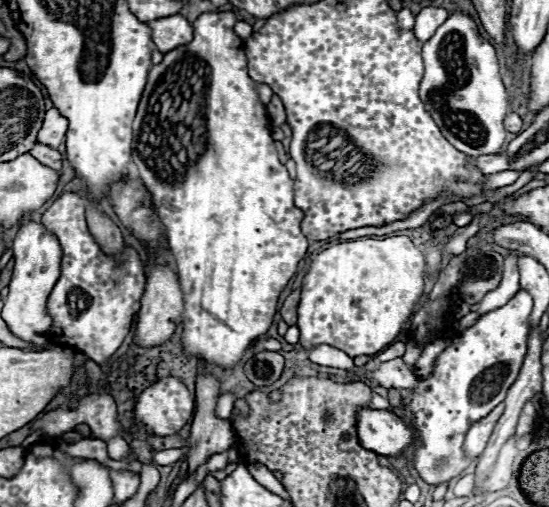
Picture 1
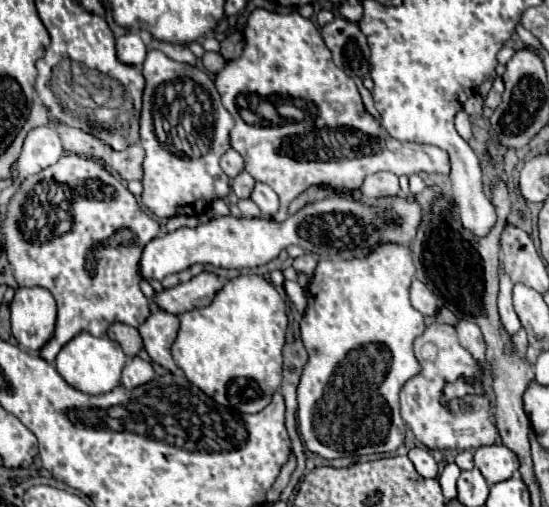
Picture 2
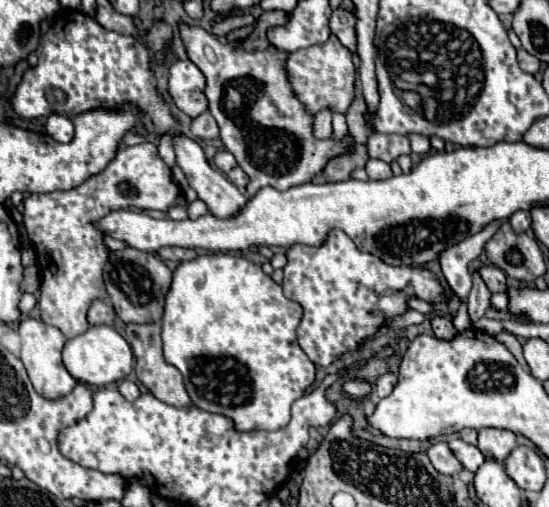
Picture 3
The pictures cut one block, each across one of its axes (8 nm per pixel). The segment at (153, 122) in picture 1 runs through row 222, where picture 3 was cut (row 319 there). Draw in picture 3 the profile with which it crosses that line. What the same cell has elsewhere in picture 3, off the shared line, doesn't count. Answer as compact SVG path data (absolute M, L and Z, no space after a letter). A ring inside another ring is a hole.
M224 252L204 254L190 262L182 262L174 270L162 318L164 358L182 372L186 392L200 410L232 418L240 432L254 428L278 430L290 422L292 402L314 382L314 364L296 340L300 318L302 306L288 300L282 286L264 274L260 264Z

